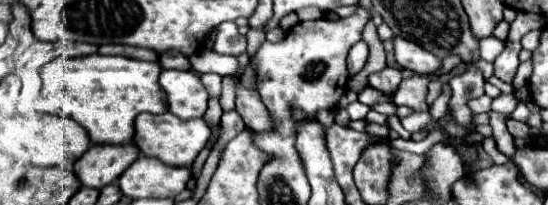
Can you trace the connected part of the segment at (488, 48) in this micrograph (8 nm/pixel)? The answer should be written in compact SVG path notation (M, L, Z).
M488 36L488 38L482 38L480 40L480 56L486 60L486 62L492 62L504 48L504 42L494 38L494 36Z

